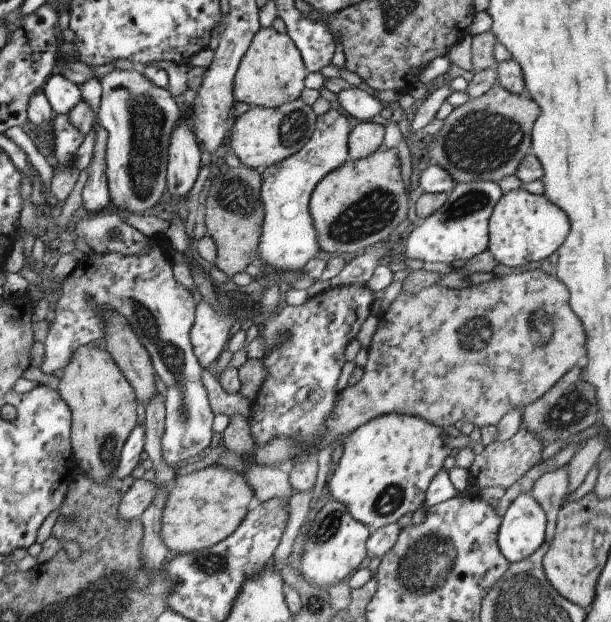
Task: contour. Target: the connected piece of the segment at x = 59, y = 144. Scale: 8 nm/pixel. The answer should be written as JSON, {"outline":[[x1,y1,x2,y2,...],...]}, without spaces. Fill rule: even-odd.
{"outline":[[58,114,50,122,50,130,54,140,54,157,57,160,55,171,73,166,73,154,83,142,84,134,78,131,69,120,68,114]]}

